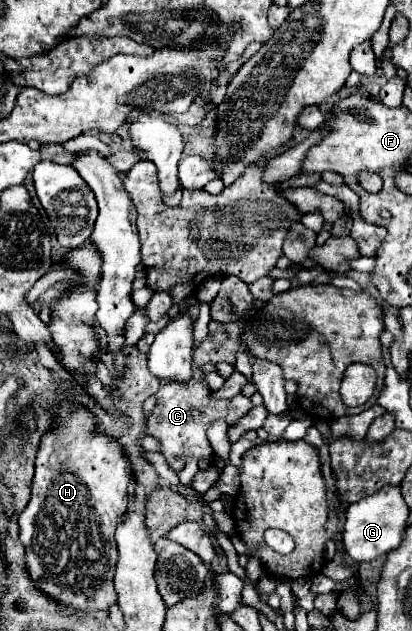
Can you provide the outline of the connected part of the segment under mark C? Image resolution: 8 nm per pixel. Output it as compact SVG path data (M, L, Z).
M189 379L185 383L171 381L161 385L157 391L157 405L147 421L147 433L159 439L161 453L165 455L169 467L173 467L179 473L185 467L185 457L193 457L197 461L213 459L213 447L207 439L207 429L213 421L225 419L227 409L227 399L213 399L213 391L209 389L207 379Z

